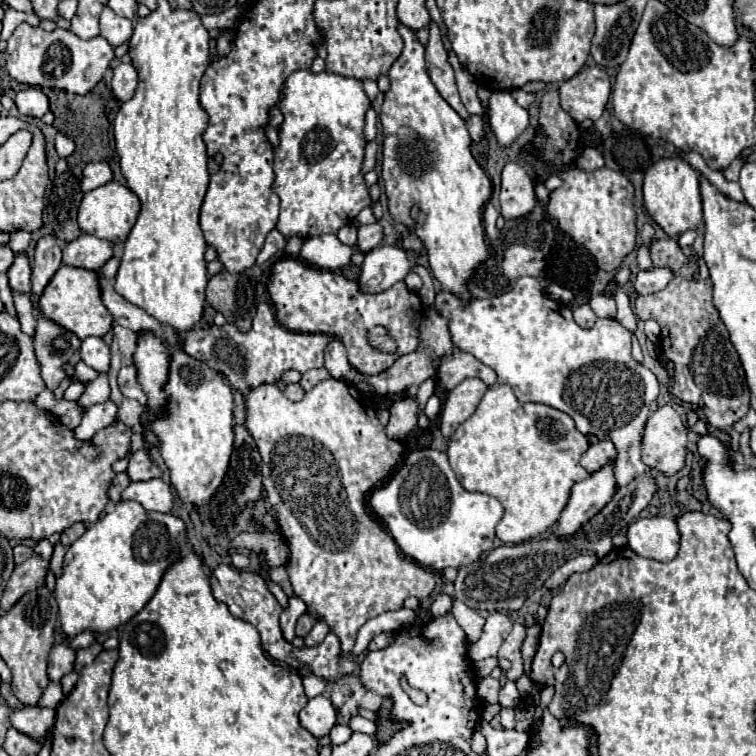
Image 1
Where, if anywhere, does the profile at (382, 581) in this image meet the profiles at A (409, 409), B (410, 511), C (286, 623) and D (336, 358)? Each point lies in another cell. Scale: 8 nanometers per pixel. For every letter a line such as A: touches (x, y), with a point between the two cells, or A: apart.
A: touches (391, 438)
B: touches (392, 536)
C: touches (302, 614)
D: touches (341, 380)

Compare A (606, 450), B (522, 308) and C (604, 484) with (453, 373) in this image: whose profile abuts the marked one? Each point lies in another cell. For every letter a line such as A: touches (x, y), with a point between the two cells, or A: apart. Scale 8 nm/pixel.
A: apart
B: touches (481, 362)
C: apart

